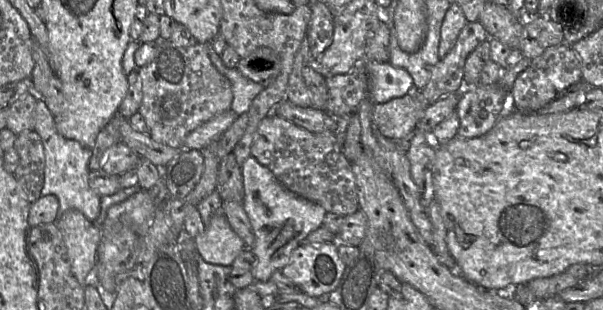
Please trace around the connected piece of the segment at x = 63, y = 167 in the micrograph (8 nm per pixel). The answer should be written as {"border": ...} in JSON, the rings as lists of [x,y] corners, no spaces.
{"border":[[[38,98],[36,102],[32,130],[38,133],[44,146],[44,184],[41,190],[41,196],[52,194],[58,198],[58,218],[67,210],[76,209],[83,213],[101,232],[101,226],[106,219],[108,209],[112,205],[123,202],[136,193],[140,189],[138,185],[122,188],[115,194],[100,198],[88,184],[90,172],[88,163],[92,149],[83,146],[74,139],[67,139],[60,135],[57,132],[53,115],[41,98]]]}

